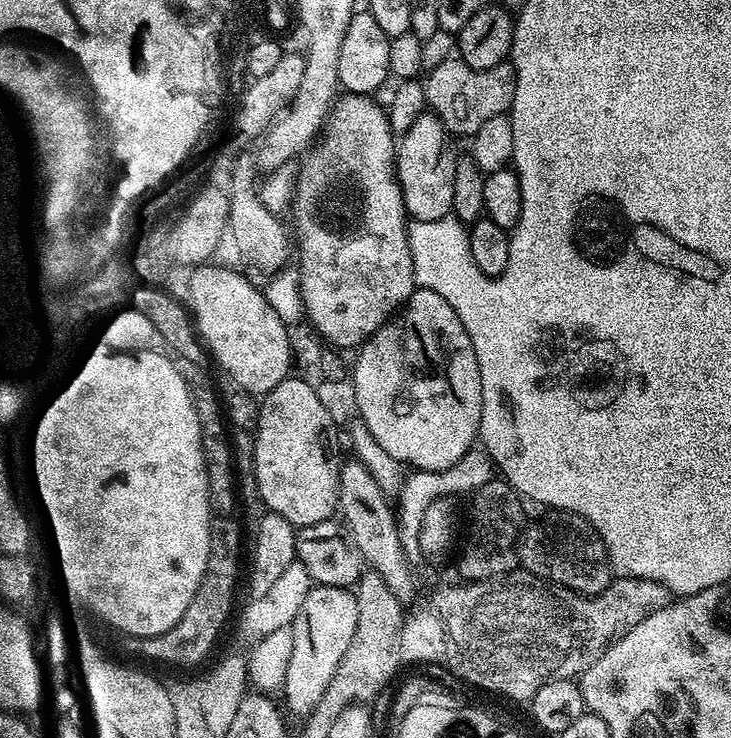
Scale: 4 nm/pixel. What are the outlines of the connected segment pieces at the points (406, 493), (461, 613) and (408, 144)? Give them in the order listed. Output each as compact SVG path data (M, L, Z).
M473 448L467 454L448 467L446 471L413 471L405 477L400 488L400 504L398 500L398 519L400 521L400 534L403 538L405 551L414 554L419 551L418 538L422 531L423 518L429 506L436 500L445 497L457 496L462 492L475 493L486 483L495 479L496 463L483 449Z
M513 570L504 576L495 576L492 580L474 580L459 583L442 587L439 605L440 609L443 609L444 615L448 615L453 635L457 635L461 647L466 651L463 655L466 658L466 671L473 672L478 678L488 676L488 688L490 691L501 692L502 695L509 696L512 700L524 700L524 702L531 701L532 696L538 694L538 690L542 690L542 686L546 686L546 682L570 680L579 677L580 673L585 672L612 645L613 640L629 632L638 622L642 622L642 618L650 618L650 614L654 614L654 610L662 610L667 604L671 604L674 599L666 586L662 586L653 580L643 580L633 576L613 579L605 592L594 597L583 596L580 592L575 592L569 588L562 587L561 584L554 583L553 580L543 580L541 576L536 576L532 572L523 570Z
M426 110L399 141L398 179L404 190L404 205L413 221L440 220L453 211L458 152L451 139L439 116Z

